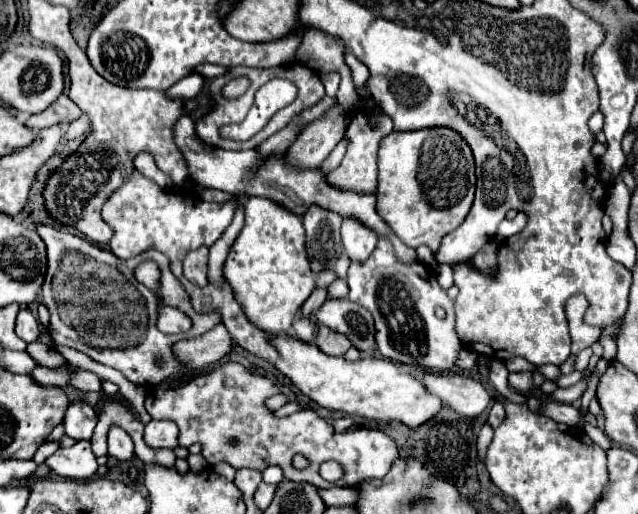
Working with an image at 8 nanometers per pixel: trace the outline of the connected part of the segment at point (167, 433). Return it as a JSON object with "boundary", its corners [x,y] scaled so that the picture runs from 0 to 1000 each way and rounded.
{"boundary":[[[237,817],[227,829],[227,860],[237,872],[265,872],[265,875],[274,875],[281,868],[277,852],[281,852],[281,837],[268,821]]]}

